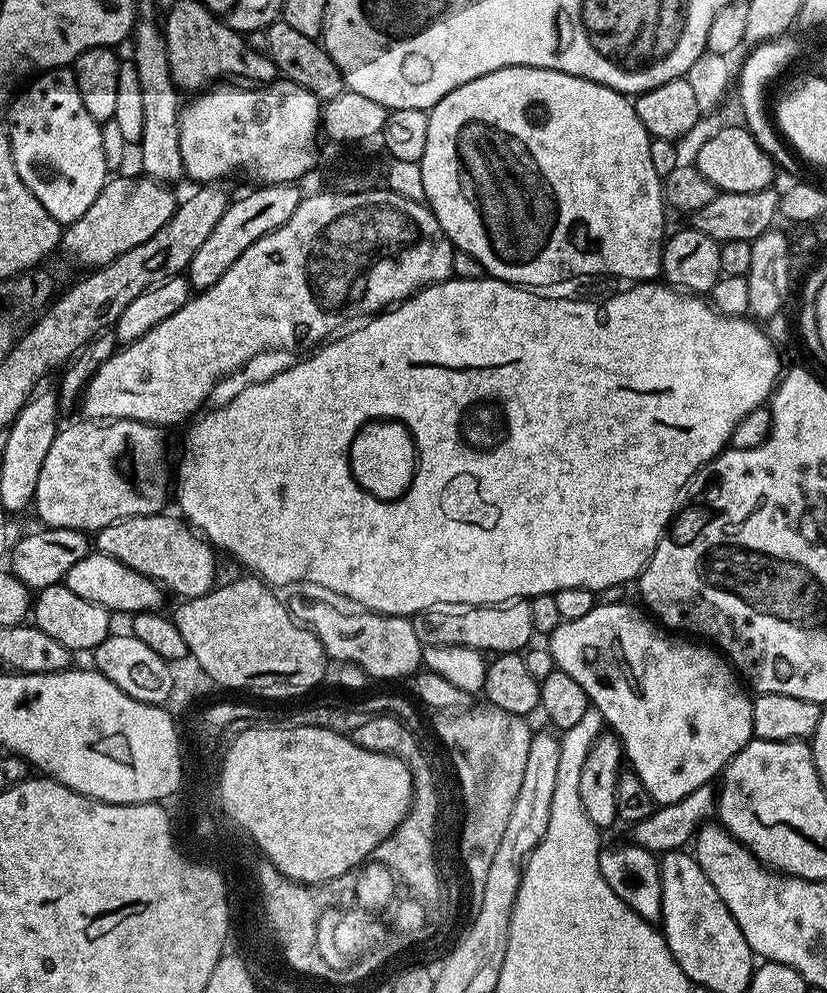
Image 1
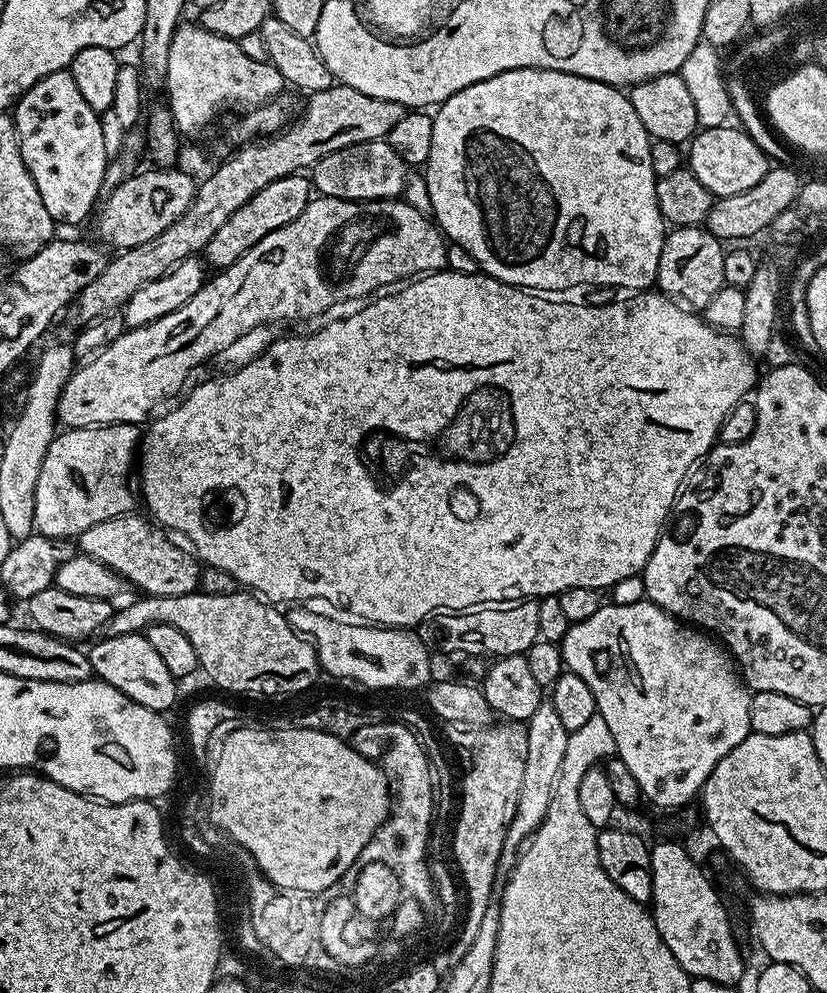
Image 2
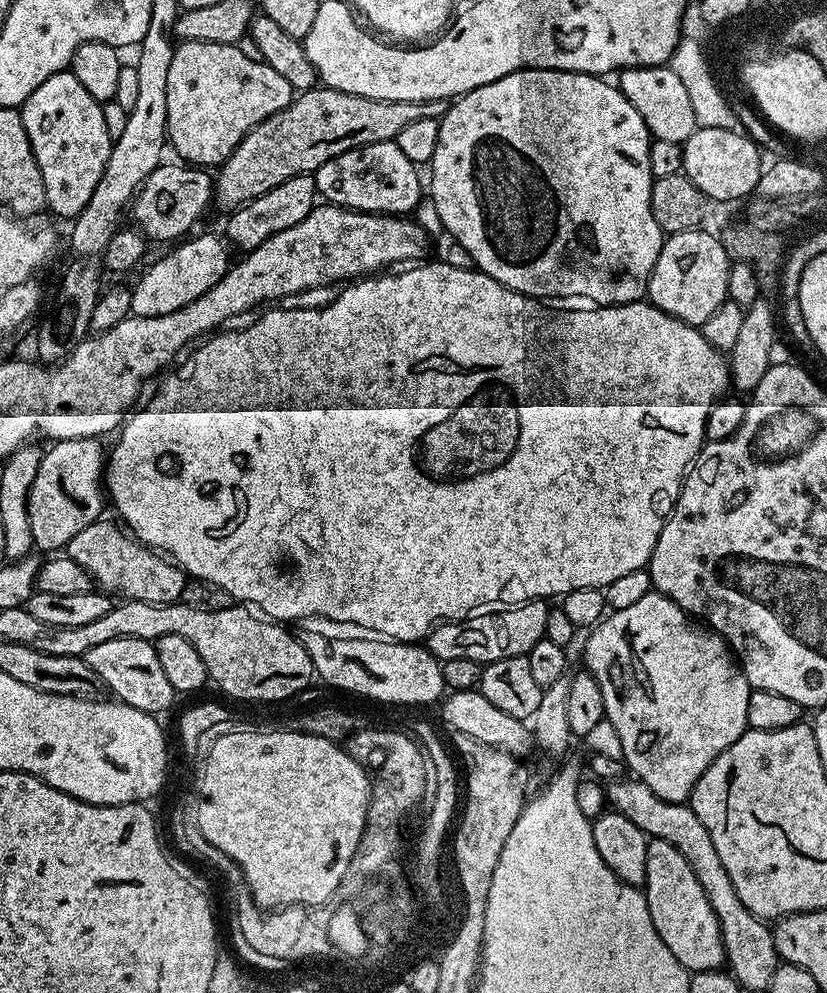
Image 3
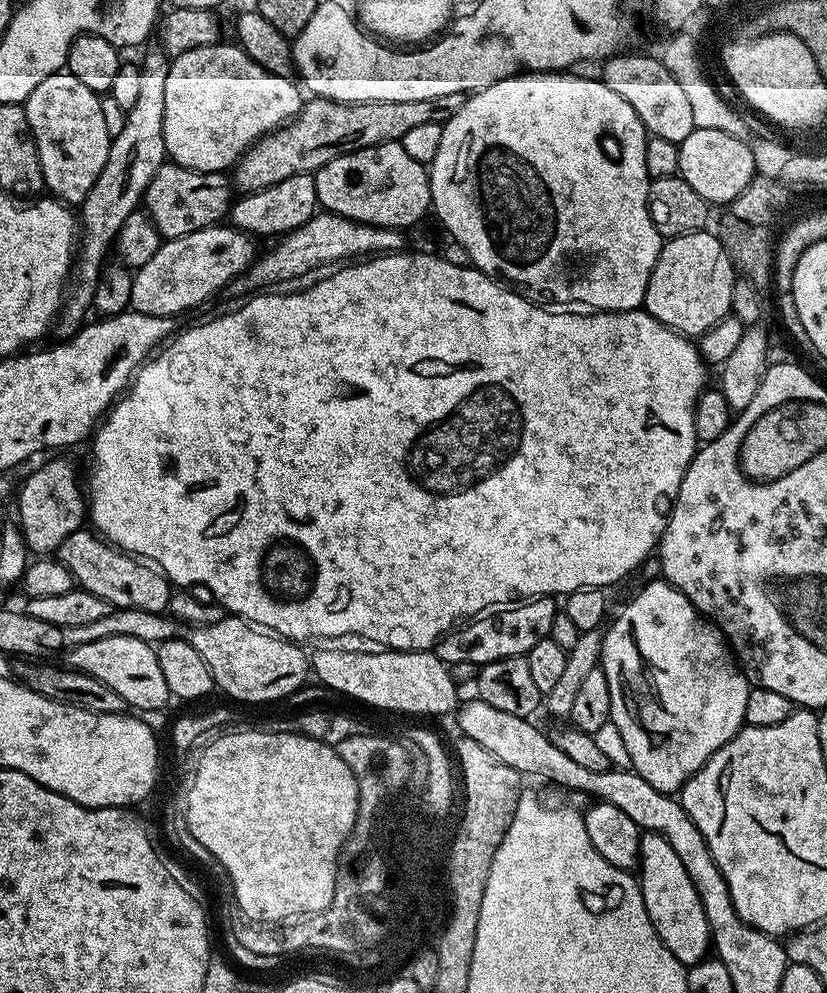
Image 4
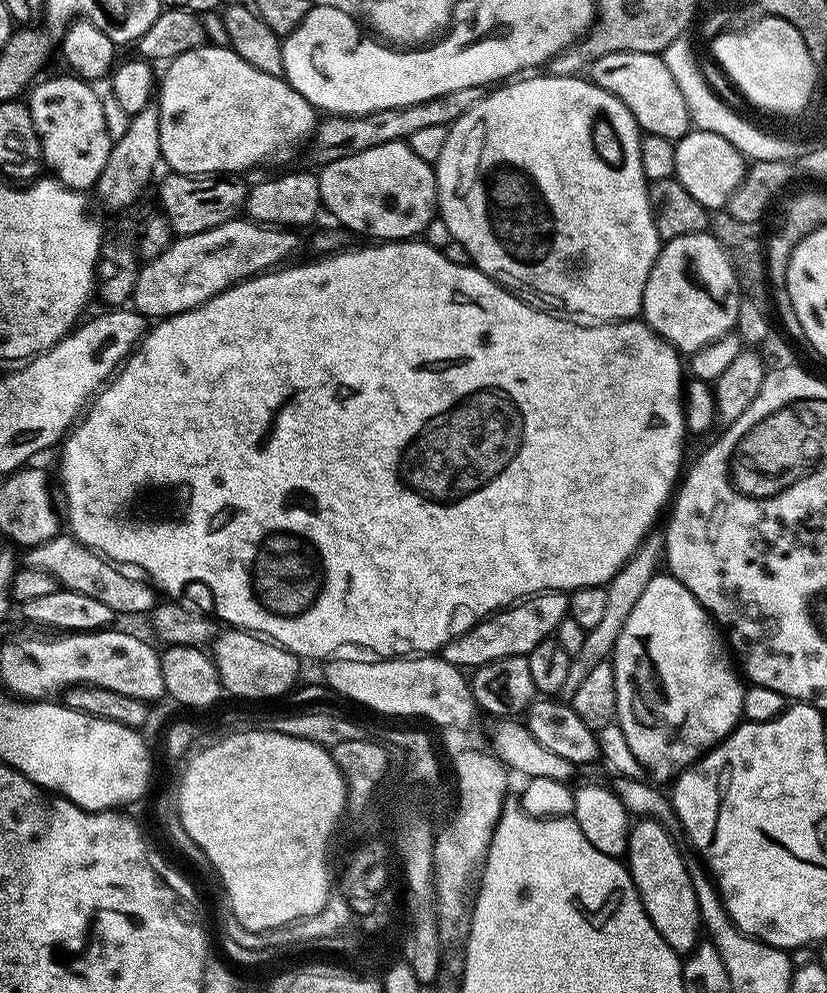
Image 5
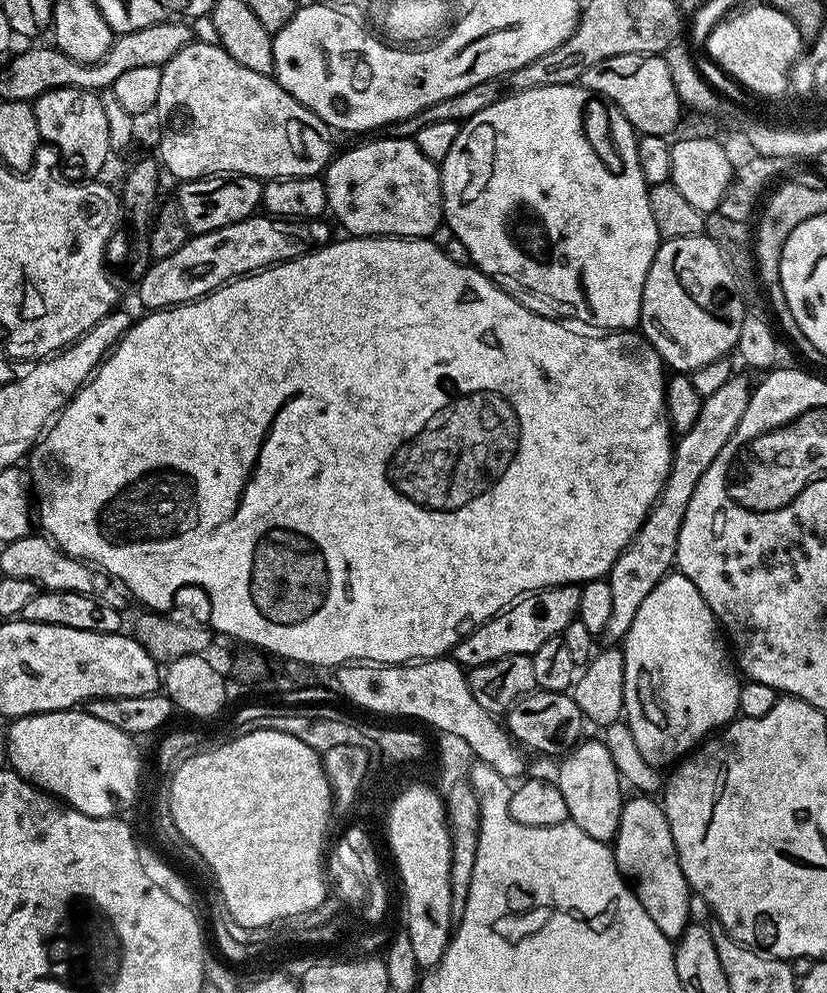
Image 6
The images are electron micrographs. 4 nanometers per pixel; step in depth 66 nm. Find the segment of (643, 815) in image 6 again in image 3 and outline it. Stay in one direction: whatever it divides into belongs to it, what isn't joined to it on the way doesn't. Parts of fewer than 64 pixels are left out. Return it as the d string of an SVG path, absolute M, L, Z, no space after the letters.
M649 839L642 891L648 900L658 938L666 942L670 954L674 954L689 973L715 972L725 967L722 930L710 906L710 898L706 898L706 890L702 890L694 870L690 870L690 862L686 862L670 842Z

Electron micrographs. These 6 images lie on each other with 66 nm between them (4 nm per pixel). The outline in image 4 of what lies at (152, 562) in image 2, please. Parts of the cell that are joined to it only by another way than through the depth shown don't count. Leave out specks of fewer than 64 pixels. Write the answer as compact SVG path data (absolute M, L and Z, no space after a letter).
M82 526L77 532L69 534L56 548L54 556L79 587L102 598L113 608L168 612L168 603L174 591L168 577L151 563L141 562L137 557L121 552L103 536L87 527Z

